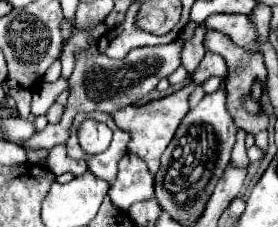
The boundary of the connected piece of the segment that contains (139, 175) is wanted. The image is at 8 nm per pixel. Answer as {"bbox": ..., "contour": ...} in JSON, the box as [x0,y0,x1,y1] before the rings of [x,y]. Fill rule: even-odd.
{"bbox":[108,153,154,209],"contour":[[[128,153],[120,159],[118,179],[108,195],[118,209],[128,209],[136,201],[148,201],[154,197],[154,177],[140,157]]]}

